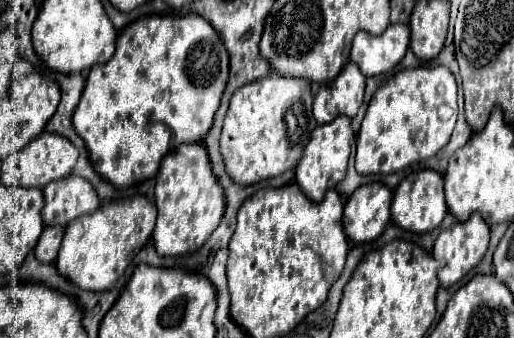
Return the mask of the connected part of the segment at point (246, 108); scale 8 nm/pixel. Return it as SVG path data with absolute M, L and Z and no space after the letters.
M277 72L237 88L219 140L225 170L231 180L241 186L249 186L295 168L313 128L317 126L311 112L311 102L311 82L303 78L283 78Z

